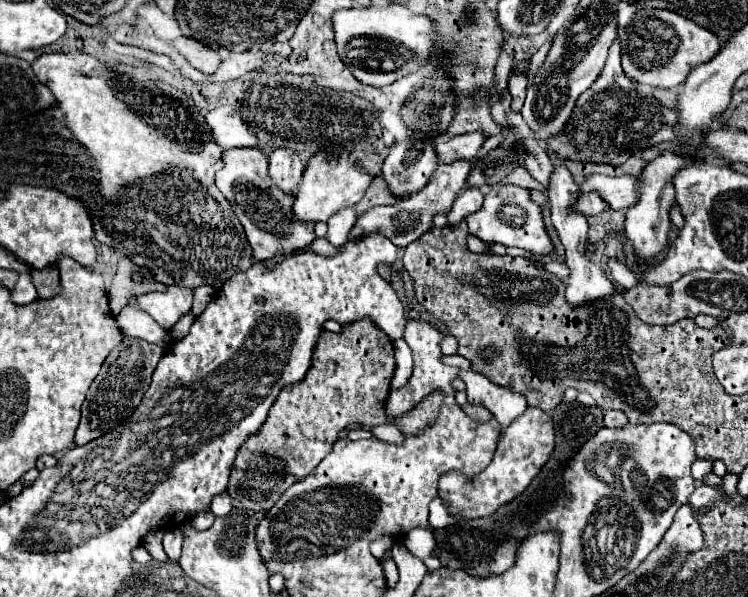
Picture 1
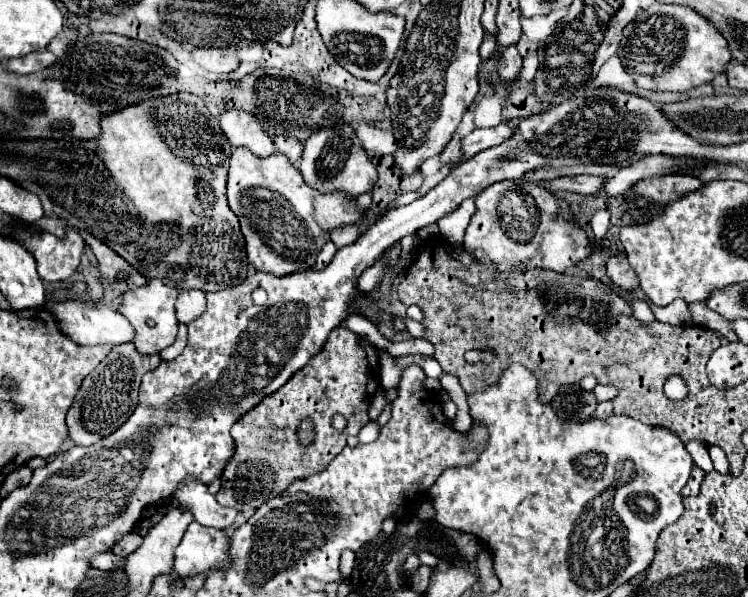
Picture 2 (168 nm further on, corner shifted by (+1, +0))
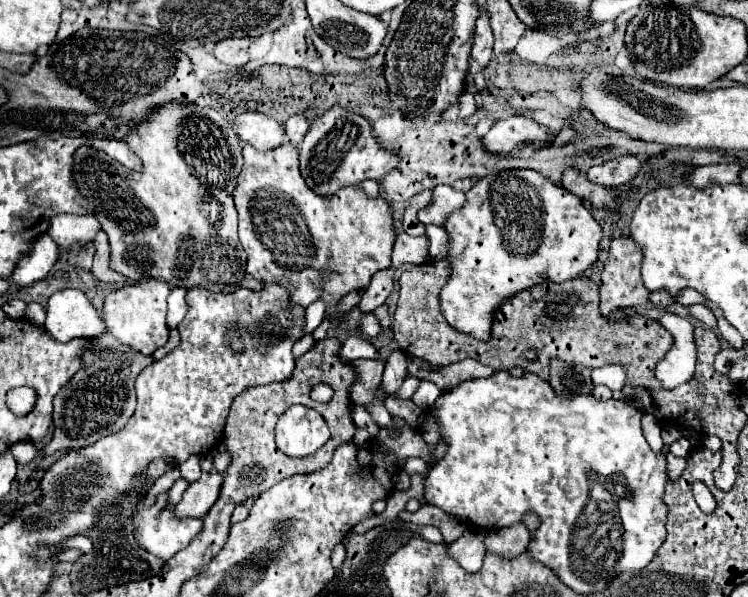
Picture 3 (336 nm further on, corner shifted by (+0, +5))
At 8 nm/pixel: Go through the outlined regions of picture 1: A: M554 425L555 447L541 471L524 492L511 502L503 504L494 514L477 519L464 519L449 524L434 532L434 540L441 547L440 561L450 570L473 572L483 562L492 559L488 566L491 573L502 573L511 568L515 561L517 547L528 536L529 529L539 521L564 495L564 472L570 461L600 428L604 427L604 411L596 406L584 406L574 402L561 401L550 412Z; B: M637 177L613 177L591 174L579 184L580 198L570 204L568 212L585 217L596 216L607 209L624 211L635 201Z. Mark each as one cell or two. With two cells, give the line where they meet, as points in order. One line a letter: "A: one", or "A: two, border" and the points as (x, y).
A: two, border (519, 541), (505, 540), (495, 550), (491, 556), (492, 558)
B: two, border (580, 195), (593, 192), (608, 206)

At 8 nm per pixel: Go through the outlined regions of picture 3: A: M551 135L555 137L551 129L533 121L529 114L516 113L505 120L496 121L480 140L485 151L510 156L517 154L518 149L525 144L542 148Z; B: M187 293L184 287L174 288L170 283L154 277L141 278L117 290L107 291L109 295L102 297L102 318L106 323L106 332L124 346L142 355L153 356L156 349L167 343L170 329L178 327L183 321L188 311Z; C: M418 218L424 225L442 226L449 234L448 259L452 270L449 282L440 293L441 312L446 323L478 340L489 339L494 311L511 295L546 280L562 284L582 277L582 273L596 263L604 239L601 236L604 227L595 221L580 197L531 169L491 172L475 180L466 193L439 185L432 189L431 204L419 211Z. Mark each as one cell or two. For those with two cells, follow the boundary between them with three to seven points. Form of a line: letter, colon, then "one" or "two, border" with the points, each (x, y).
A: one
B: two, border (174, 288), (166, 298), (165, 320), (170, 328)
C: two, border (466, 193), (464, 204), (455, 210), (441, 225)

